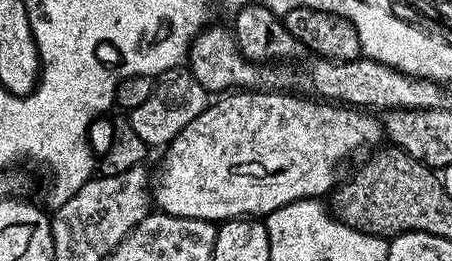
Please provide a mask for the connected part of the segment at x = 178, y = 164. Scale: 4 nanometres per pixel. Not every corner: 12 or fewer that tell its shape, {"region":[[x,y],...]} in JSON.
{"region":[[233,91],[164,150],[162,213],[220,223],[321,199],[372,112]]}

